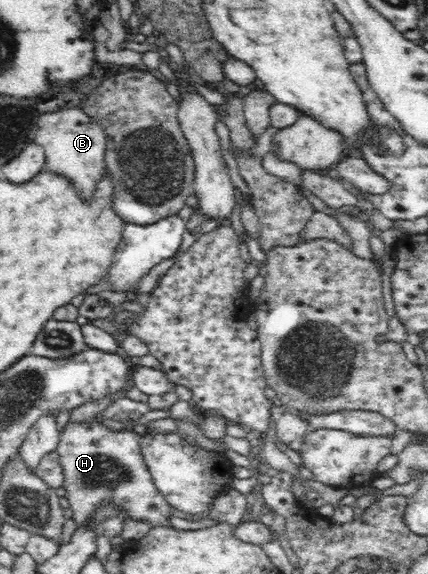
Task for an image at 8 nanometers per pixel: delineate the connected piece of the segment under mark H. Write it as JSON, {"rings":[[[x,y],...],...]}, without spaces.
{"rings":[[[96,421],[92,423],[82,423],[82,425],[73,425],[68,423],[64,427],[64,431],[59,435],[59,442],[55,449],[59,455],[59,462],[63,467],[63,474],[65,475],[64,489],[68,491],[67,500],[69,507],[74,511],[72,518],[78,525],[84,525],[86,519],[94,512],[96,505],[101,505],[102,501],[115,501],[115,505],[120,505],[132,519],[138,521],[148,521],[152,525],[168,525],[168,517],[172,515],[170,504],[166,502],[164,496],[158,492],[158,488],[152,482],[150,472],[146,470],[146,464],[140,448],[138,448],[138,441],[140,435],[132,433],[132,431],[110,431],[104,425],[98,425]]]}

